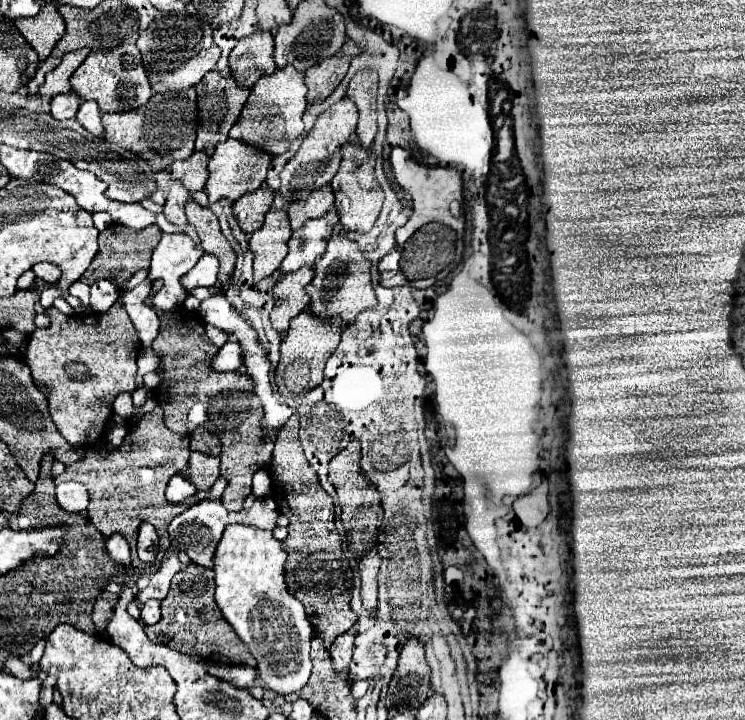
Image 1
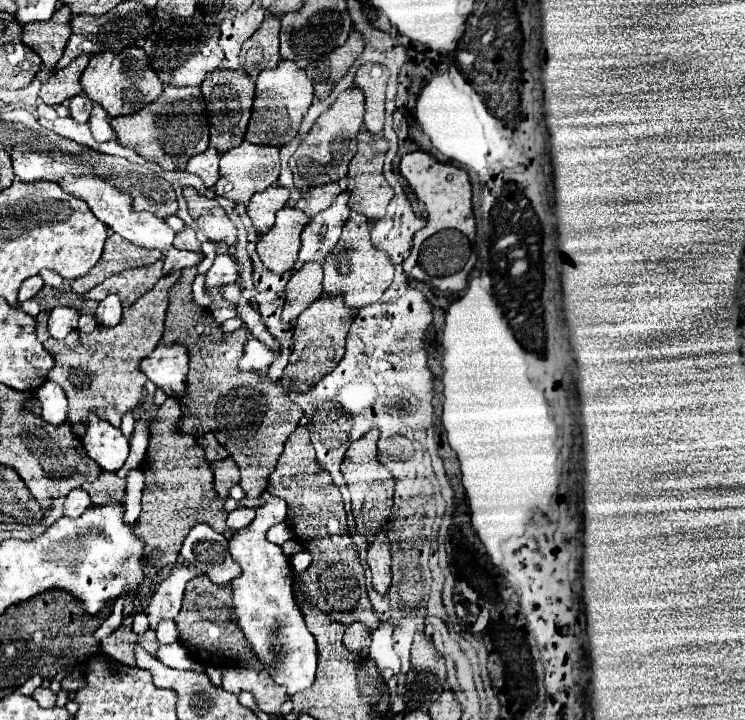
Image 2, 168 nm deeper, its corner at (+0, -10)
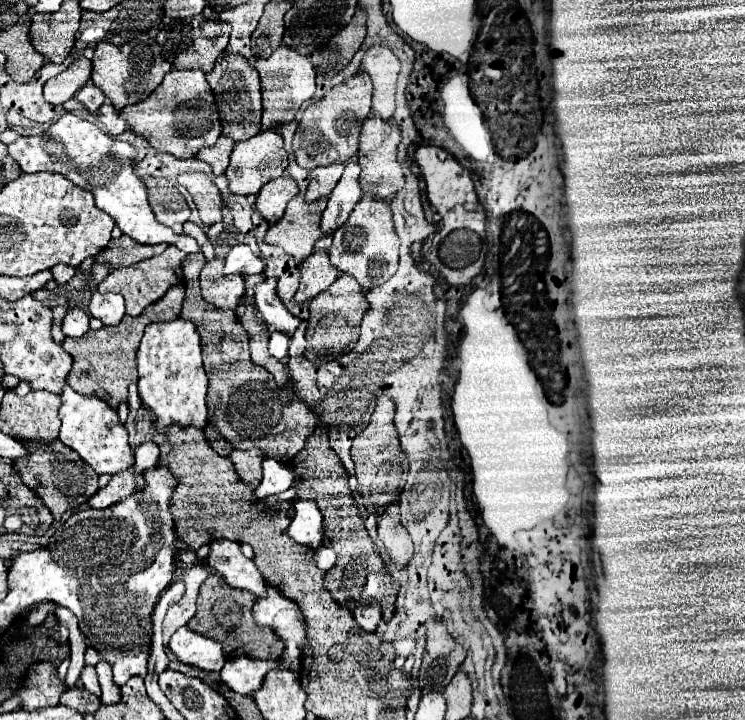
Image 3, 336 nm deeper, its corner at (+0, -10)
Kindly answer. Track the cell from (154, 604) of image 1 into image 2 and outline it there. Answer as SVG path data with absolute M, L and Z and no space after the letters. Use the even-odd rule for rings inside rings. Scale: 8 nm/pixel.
M162 620L156 628L156 636L158 636L158 642L160 644L174 644L174 642L180 642L180 636L178 636L178 628L172 620Z

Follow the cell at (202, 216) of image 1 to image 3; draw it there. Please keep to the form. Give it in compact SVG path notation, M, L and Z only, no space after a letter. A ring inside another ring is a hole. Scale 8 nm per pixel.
M188 172L188 174L180 174L178 182L194 198L194 204L206 226L212 226L222 220L222 198L212 178L208 178L202 172Z

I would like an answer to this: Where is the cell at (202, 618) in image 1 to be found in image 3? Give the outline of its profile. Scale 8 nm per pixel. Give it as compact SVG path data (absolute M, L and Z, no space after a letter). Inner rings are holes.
M210 574L208 580L200 586L198 600L196 600L196 616L186 624L192 632L204 634L222 644L224 654L228 658L246 656L254 660L276 660L282 656L282 642L270 628L256 626L252 620L252 592L230 588L220 576Z

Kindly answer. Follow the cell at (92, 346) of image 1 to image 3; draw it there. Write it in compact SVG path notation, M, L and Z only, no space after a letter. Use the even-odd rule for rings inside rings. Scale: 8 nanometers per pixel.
M176 284L176 286L168 288L168 294L164 294L160 300L156 300L156 304L144 308L144 312L138 318L132 318L126 314L122 318L122 322L114 328L102 326L100 330L96 330L96 332L90 330L88 334L84 334L80 338L64 338L62 348L74 360L72 370L68 372L70 388L82 396L100 396L104 402L112 404L114 410L118 408L118 404L126 402L128 386L138 380L136 352L138 352L138 344L142 340L144 328L154 322L168 322L168 320L178 318L182 298L184 298L184 284Z

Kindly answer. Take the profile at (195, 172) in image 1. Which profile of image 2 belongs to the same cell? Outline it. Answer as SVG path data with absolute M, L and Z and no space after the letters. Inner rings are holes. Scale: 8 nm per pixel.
M208 148L206 152L200 152L192 156L186 164L186 170L192 174L198 174L208 188L212 188L220 178L220 152L216 148Z

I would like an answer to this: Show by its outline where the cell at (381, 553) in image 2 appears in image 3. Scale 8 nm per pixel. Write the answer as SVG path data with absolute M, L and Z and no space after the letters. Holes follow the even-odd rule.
M398 502L390 504L382 514L382 520L378 522L378 538L384 542L386 552L398 568L404 568L410 562L414 554L414 544L400 524Z

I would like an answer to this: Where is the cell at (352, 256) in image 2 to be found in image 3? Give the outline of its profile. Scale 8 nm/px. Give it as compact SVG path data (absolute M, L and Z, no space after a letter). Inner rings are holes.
M364 194L350 218L332 234L330 262L338 274L352 274L362 290L372 290L394 276L398 268L400 240L394 234L392 212L386 200L376 200L372 194Z

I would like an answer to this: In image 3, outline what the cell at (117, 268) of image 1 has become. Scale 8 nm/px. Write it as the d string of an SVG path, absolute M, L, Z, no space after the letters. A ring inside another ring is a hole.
M110 240L110 242L112 244L108 244L108 248L104 248L104 252L100 252L94 258L96 266L104 264L110 270L122 268L122 266L132 266L136 262L154 258L166 250L166 244L146 246L146 244L138 244L138 242L130 242L130 240L126 240L126 244L122 244L122 240Z

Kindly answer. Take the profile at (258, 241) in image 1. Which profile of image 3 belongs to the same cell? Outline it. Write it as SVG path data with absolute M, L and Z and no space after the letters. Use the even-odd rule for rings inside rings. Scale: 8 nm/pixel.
M296 196L288 202L282 220L268 228L264 242L284 248L284 252L292 254L296 262L306 260L312 254L316 240L322 236L318 224L324 208L326 200L306 202Z

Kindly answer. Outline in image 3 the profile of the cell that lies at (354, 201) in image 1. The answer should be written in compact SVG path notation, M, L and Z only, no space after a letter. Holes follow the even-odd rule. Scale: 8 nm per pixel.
M370 114L364 120L360 132L360 150L358 150L358 164L362 168L360 174L362 192L372 192L378 200L384 200L384 198L392 198L400 188L404 188L404 174L396 162L398 144L400 144L400 128L396 124L386 122L374 114Z

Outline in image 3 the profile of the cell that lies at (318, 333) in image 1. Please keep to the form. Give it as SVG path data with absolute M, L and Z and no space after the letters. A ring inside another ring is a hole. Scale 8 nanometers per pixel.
M350 274L338 276L338 280L324 292L320 292L310 302L310 316L308 316L308 328L306 328L306 352L304 358L308 358L312 364L332 362L340 360L346 352L350 352L358 342L358 326L368 310L368 302L364 298L364 292L360 290L358 282Z

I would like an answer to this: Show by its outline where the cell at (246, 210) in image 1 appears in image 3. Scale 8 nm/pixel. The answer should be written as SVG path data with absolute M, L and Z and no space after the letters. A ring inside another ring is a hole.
M280 176L268 184L262 186L256 198L256 210L262 214L262 218L268 224L276 224L282 214L286 204L298 194L298 186L290 176Z

